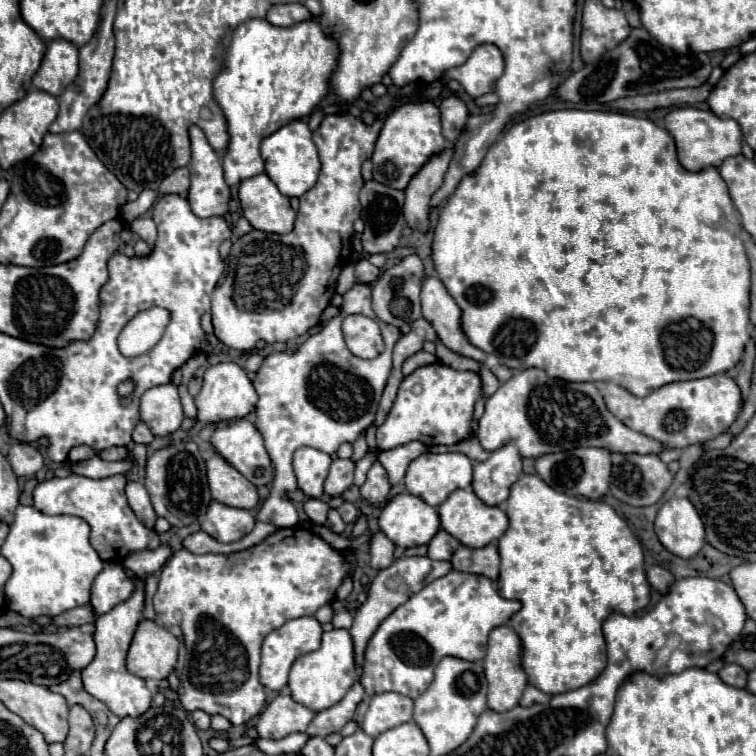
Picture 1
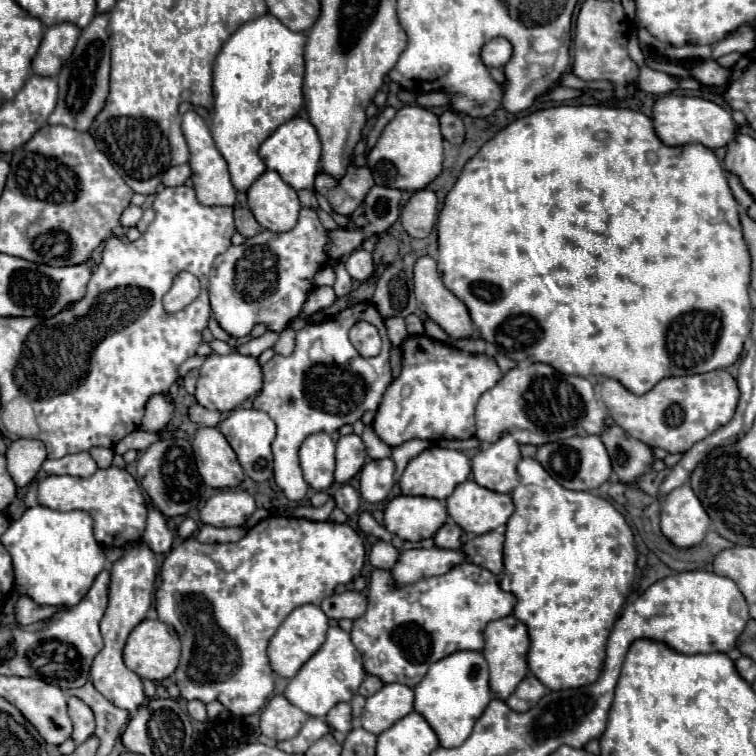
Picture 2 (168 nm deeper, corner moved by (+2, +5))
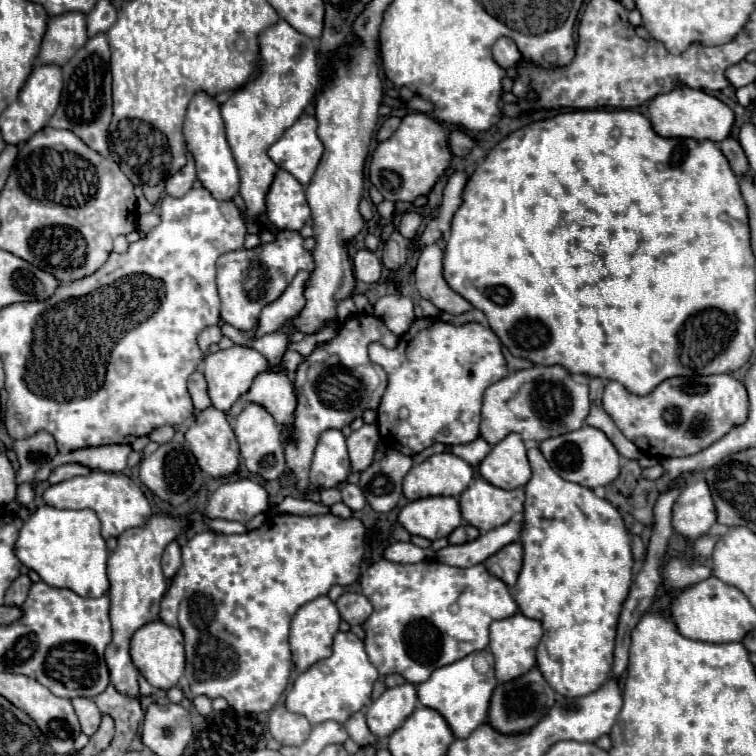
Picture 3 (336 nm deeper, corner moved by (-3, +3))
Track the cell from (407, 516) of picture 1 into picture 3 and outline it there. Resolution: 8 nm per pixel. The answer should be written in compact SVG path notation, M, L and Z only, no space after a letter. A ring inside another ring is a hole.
M434 496L422 498L406 504L400 514L398 522L416 536L436 540L450 536L462 522L460 504L454 496Z

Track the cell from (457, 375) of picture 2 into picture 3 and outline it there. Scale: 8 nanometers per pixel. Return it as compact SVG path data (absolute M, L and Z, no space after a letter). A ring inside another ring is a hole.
M418 318L410 326L408 332L404 332L400 338L398 338L398 346L396 348L385 348L382 344L370 344L368 348L370 352L370 360L374 364L380 364L384 368L384 372L388 374L388 388L382 396L382 402L378 406L378 428L380 428L380 436L382 436L382 442L388 446L388 448L394 448L402 454L408 454L408 456L414 456L418 452L422 452L424 448L440 442L440 444L446 444L446 446L456 446L456 444L468 444L472 440L478 438L478 426L480 426L480 406L482 406L482 394L484 390L498 382L502 376L508 374L506 370L506 360L502 356L502 344L498 340L498 336L484 324L478 324L478 322L466 322L462 326L454 326L454 324L448 324L440 318Z

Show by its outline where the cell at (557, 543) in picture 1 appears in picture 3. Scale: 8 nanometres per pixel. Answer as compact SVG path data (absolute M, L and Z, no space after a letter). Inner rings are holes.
M538 448L528 450L528 460L532 464L532 478L524 486L524 528L520 534L524 566L512 588L512 596L524 616L536 618L544 626L544 636L536 648L536 660L546 682L562 696L586 696L610 678L616 624L632 586L634 562L630 552L630 532L626 530L620 512L608 500L598 498L590 488L562 480Z

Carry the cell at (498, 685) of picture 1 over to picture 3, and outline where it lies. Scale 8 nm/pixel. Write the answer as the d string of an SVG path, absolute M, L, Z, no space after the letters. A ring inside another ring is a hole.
M516 612L510 618L496 620L490 624L490 652L496 660L496 678L502 680L514 680L522 674L526 674L536 664L536 646L542 638L542 622L524 616L522 612Z

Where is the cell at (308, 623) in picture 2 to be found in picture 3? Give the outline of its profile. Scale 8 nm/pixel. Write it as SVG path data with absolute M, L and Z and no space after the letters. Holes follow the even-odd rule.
M320 596L304 604L296 612L290 628L290 646L292 646L292 660L300 672L304 672L318 660L324 660L332 654L332 640L334 640L334 634L338 632L338 626L340 626L340 612L328 596Z

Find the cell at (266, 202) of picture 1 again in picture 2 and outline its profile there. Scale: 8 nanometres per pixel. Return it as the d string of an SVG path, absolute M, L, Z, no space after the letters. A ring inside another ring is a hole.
M265 170L247 190L247 204L255 220L271 232L289 232L299 218L297 192L273 170Z

